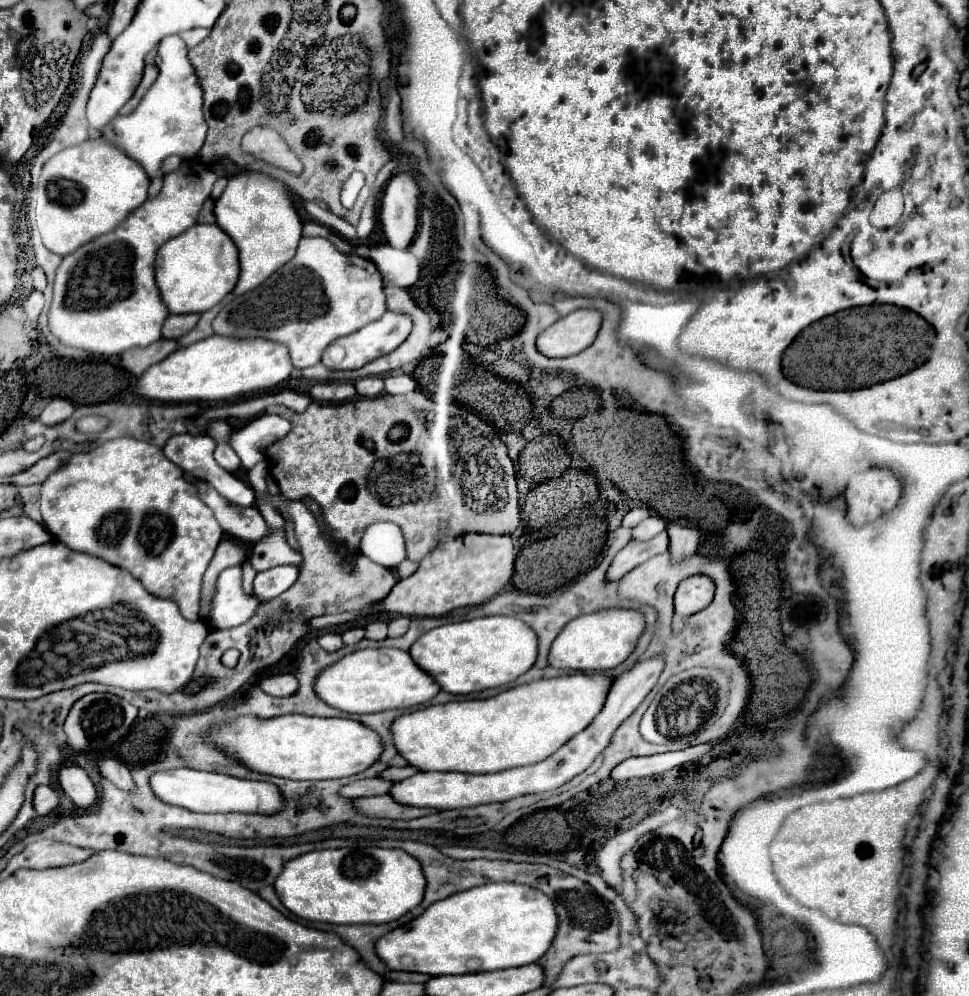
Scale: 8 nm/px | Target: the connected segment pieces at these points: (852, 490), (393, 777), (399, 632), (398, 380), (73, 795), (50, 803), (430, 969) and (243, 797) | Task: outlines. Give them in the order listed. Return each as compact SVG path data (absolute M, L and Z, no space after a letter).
M871 466L851 476L845 488L847 520L855 526L867 524L893 510L903 494L899 474L889 468Z
M403 766L403 768L385 768L381 774L377 774L379 778L387 778L389 782L399 782L399 780L403 780L403 778L409 778L409 776L413 776L415 772L419 772L417 768L413 768L413 766Z
M405 616L393 618L393 620L389 622L389 636L391 636L391 638L403 636L403 634L407 632L407 628L409 628L409 618L405 618Z
M399 374L399 376L385 378L385 392L387 394L409 394L413 390L417 390L417 382L413 380L413 376Z
M61 764L59 766L59 784L63 792L73 800L75 806L89 808L97 800L95 786L87 772L77 764Z
M37 786L37 788L35 788L33 808L37 810L39 816L49 814L57 804L59 804L59 798L57 798L57 794L53 792L53 788L49 788L49 786Z
M491 882L471 888L467 892L457 892L455 896L449 896L445 900L433 902L421 916L413 918L409 924L383 934L375 942L375 954L389 970L419 972L429 976L501 970L511 966L533 964L537 958L541 958L553 942L557 926L559 922L555 902L541 890L513 882Z
M175 768L175 770L161 770L149 778L149 786L161 802L171 806L181 806L191 812L247 812L247 814L275 814L283 806L283 798L277 786L269 782L251 782L233 778L227 774L215 772L201 772L191 768Z

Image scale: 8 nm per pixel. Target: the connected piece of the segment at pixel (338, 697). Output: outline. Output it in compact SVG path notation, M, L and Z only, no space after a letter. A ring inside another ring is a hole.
M365 648L351 652L343 656L339 662L327 666L327 670L321 670L315 680L315 694L329 706L339 708L349 714L369 714L369 712L381 712L389 708L411 708L419 706L423 702L429 702L439 692L439 686L429 678L419 666L411 660L409 652L397 650L397 648Z

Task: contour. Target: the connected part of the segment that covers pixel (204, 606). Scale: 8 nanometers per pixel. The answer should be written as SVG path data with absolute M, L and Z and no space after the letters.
M223 538L219 542L219 546L215 550L215 556L213 556L205 576L203 576L203 598L201 598L201 612L199 612L199 616L203 620L209 618L209 600L215 592L215 580L217 580L219 572L229 568L229 566L239 566L245 560L247 560L247 552L245 552L245 548L241 546L239 540Z

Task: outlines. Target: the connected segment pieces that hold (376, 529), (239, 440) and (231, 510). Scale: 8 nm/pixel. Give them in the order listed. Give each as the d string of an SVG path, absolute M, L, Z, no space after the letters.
M391 522L371 524L361 538L359 550L361 554L385 568L395 568L401 560L407 558L403 534L399 526Z
M263 414L253 418L245 428L233 432L231 446L239 454L245 468L253 468L259 460L265 460L265 450L281 440L291 430L291 424L275 414Z
M197 482L197 490L201 500L213 510L223 532L227 532L229 536L235 536L249 544L257 544L267 534L267 524L257 508L241 508L229 504L207 482Z

